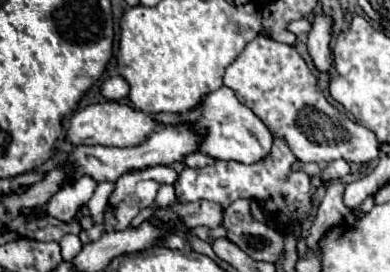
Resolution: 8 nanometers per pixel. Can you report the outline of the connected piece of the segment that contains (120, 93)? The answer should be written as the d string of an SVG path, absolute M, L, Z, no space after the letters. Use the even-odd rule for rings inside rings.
M114 76L114 78L108 78L108 80L102 82L100 92L102 92L102 96L106 96L108 100L120 100L120 98L126 98L126 94L128 94L128 84L126 84L120 76Z

